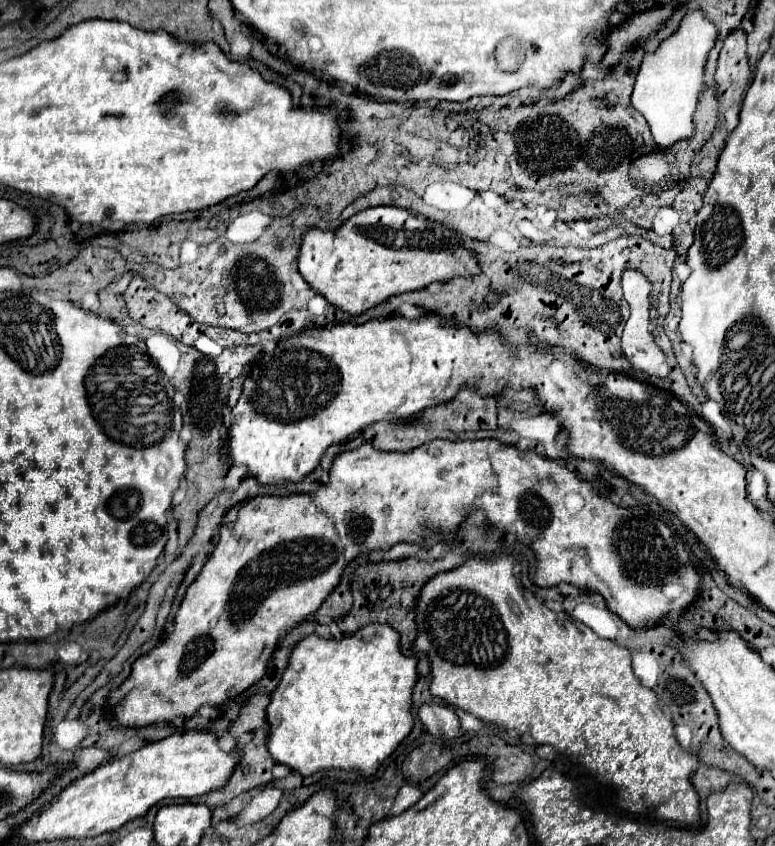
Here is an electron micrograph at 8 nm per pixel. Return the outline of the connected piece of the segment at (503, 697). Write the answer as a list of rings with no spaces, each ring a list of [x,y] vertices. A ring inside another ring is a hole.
[[[476,553],[476,555],[468,555],[462,565],[458,565],[458,567],[454,567],[450,571],[444,571],[444,573],[436,573],[434,577],[430,577],[422,585],[420,595],[416,599],[418,637],[416,637],[414,645],[412,645],[412,651],[424,653],[428,657],[428,661],[430,661],[430,667],[432,667],[430,693],[434,697],[446,699],[446,703],[452,705],[452,707],[460,707],[460,709],[476,715],[478,719],[482,719],[486,723],[498,723],[498,725],[504,725],[506,729],[516,727],[520,733],[532,733],[536,743],[552,745],[560,753],[570,755],[572,759],[576,759],[582,765],[584,771],[596,775],[600,785],[614,787],[618,791],[620,807],[626,809],[626,811],[644,813],[652,805],[658,819],[696,823],[700,819],[698,795],[696,795],[696,791],[694,791],[694,787],[690,783],[690,773],[696,771],[698,757],[694,753],[682,751],[682,747],[678,745],[678,741],[674,737],[674,723],[660,709],[656,709],[656,693],[652,689],[648,689],[648,687],[642,687],[642,683],[634,677],[632,665],[630,665],[630,651],[622,649],[616,641],[598,637],[594,631],[590,631],[586,625],[582,625],[578,619],[574,619],[572,613],[568,614],[565,611],[556,611],[554,613],[552,609],[548,609],[544,605],[544,601],[538,601],[538,597],[522,585],[520,573],[522,573],[522,555],[516,555],[516,553],[482,555],[482,553]]]

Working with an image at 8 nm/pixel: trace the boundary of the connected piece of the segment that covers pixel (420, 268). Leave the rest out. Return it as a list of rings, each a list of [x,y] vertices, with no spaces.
[[[368,207],[350,219],[346,219],[334,231],[322,231],[318,227],[310,227],[302,233],[302,245],[298,255],[298,271],[304,281],[320,295],[326,297],[334,307],[360,315],[362,311],[384,303],[392,295],[400,295],[406,291],[424,289],[434,281],[448,281],[450,277],[474,275],[478,273],[476,257],[470,249],[462,247],[456,237],[446,237],[442,231],[434,229],[432,223],[424,217],[416,217],[400,207]]]

